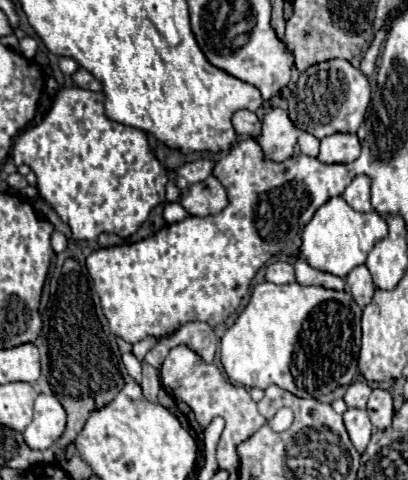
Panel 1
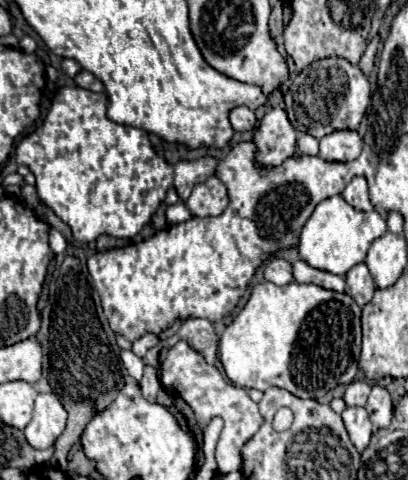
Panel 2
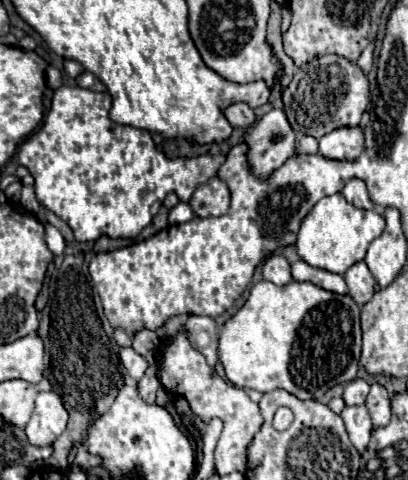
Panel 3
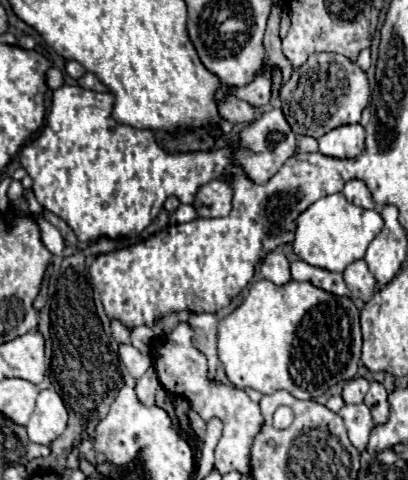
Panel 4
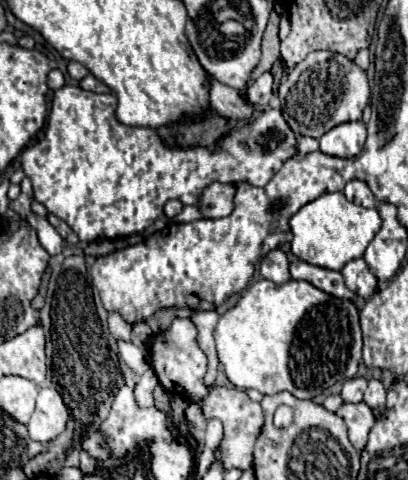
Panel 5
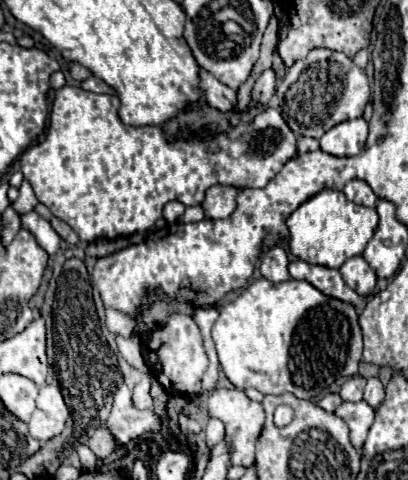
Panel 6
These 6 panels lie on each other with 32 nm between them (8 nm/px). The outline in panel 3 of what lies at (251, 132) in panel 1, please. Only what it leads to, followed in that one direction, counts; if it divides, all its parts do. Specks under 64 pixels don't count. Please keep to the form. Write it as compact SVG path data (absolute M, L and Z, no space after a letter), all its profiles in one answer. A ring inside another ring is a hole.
M242 102L228 106L226 108L226 118L234 128L244 128L244 130L248 130L256 122L254 110L248 104L242 104Z

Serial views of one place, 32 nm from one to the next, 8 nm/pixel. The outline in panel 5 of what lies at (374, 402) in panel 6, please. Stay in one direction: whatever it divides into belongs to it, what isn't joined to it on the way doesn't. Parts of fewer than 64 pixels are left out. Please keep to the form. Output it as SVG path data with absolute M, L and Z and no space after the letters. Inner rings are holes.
M370 380L368 390L364 392L364 402L374 410L374 416L380 418L386 412L386 388L380 380Z

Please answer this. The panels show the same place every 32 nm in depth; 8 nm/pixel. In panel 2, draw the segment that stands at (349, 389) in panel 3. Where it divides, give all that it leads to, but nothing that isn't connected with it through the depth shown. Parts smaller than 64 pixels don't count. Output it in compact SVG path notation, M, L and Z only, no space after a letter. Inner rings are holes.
M354 380L346 386L346 394L344 394L344 402L346 406L366 406L370 394L370 386L368 382L362 380Z

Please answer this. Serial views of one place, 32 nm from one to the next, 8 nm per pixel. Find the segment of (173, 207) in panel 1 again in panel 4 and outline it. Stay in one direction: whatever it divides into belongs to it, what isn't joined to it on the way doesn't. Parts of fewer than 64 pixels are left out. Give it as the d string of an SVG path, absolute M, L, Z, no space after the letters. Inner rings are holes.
M180 204L172 214L170 214L170 224L182 224L182 222L190 222L194 220L198 214L192 206L188 204Z

